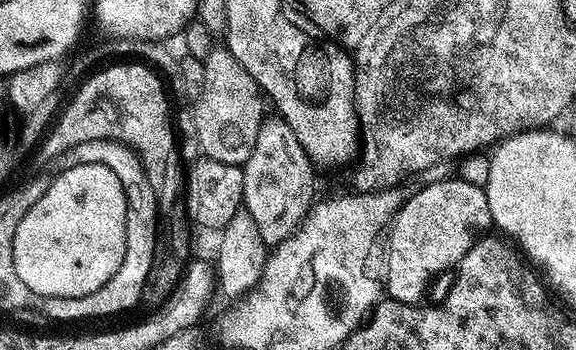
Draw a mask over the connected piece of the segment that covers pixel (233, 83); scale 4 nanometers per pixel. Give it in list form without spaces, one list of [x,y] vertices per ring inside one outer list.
[[[214,47],[204,65],[206,74],[203,76],[202,89],[193,105],[193,129],[197,132],[197,145],[204,156],[219,163],[244,166],[245,161],[251,159],[261,124],[267,120],[266,98],[255,79],[251,79],[251,75],[241,66],[239,59],[229,53],[228,48]]]

